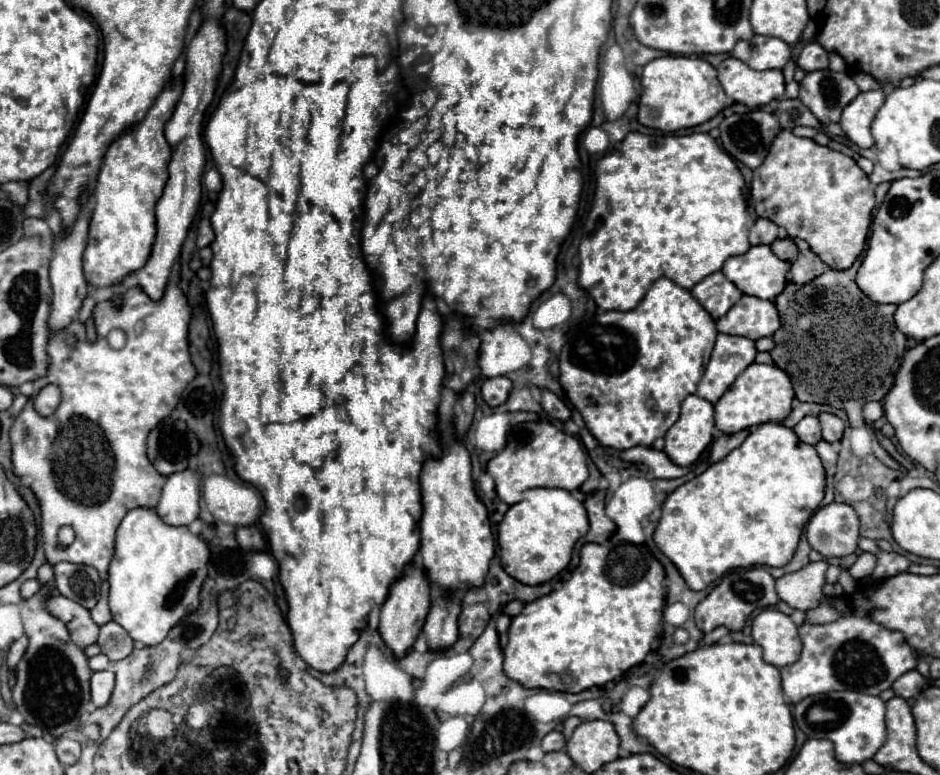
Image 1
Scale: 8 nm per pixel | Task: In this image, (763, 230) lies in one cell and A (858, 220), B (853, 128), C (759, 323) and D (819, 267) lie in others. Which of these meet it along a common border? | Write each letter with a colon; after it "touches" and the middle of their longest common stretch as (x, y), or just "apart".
A: touches (775, 224)
B: apart
C: apart
D: apart

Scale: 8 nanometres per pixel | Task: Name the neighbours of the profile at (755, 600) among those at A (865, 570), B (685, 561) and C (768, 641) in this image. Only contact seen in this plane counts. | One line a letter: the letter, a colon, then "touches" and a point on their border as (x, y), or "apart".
A: apart
B: touches (735, 568)
C: touches (756, 612)

